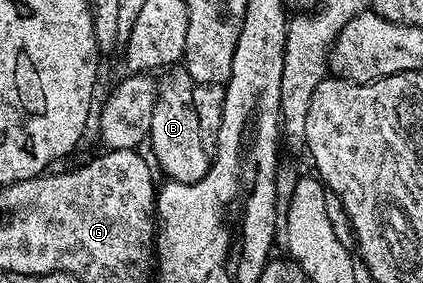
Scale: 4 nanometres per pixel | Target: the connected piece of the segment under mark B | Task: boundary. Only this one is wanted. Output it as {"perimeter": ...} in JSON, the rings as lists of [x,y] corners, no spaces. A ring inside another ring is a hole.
{"perimeter":[[[177,64],[166,69],[162,78],[156,79],[157,95],[155,96],[155,112],[151,112],[151,132],[147,139],[153,145],[152,157],[157,157],[156,165],[166,179],[195,184],[205,178],[209,171],[211,156],[203,148],[203,139],[199,137],[199,119],[195,116],[195,104],[191,100],[191,92],[195,85],[192,76],[185,71],[184,65]]]}

